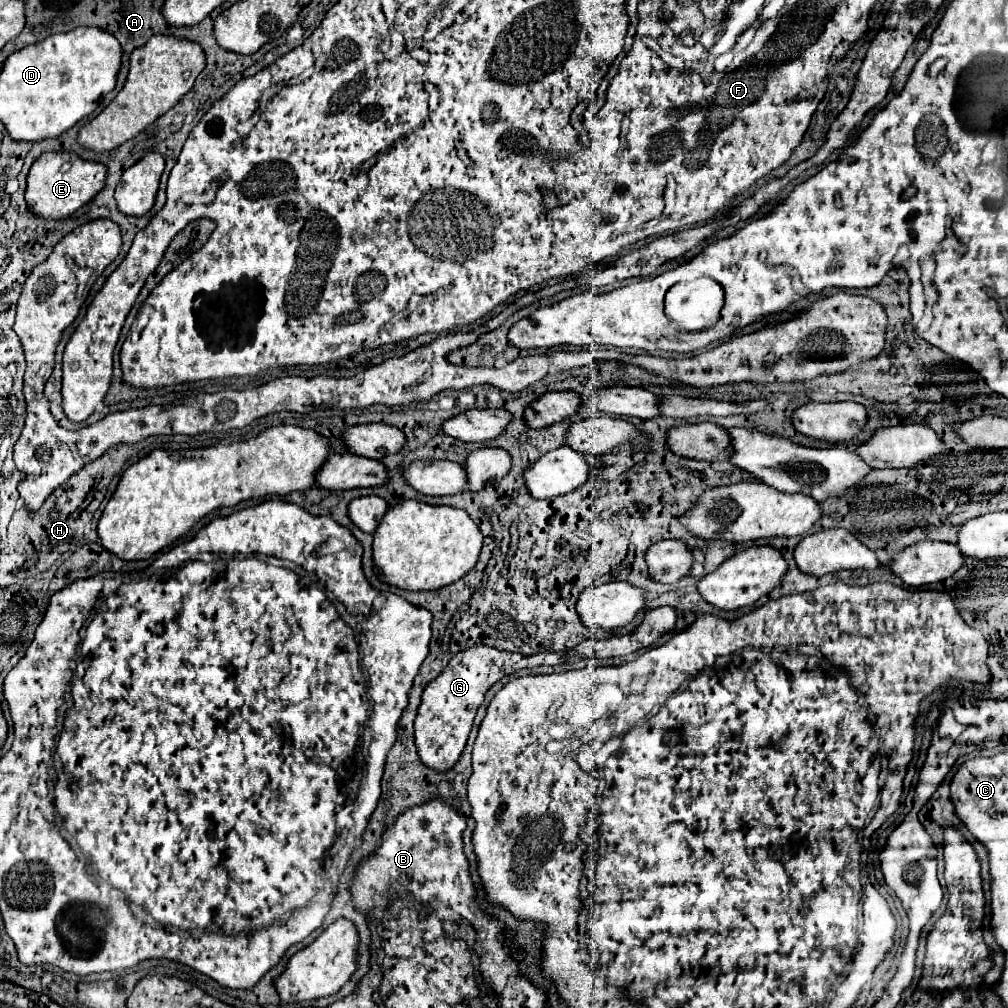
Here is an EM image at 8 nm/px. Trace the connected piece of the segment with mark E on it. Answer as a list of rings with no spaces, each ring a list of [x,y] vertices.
[[[45,152],[41,154],[27,176],[25,200],[27,206],[43,218],[67,218],[83,204],[87,204],[105,184],[107,168],[101,162],[89,162],[73,152]]]

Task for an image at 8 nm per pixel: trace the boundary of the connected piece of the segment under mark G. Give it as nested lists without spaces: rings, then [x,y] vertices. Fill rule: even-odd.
[[[473,646],[463,650],[461,654],[455,654],[449,660],[449,664],[443,668],[443,672],[433,682],[427,684],[421,696],[419,712],[415,718],[415,744],[421,760],[437,772],[445,772],[453,768],[453,764],[459,760],[467,744],[475,712],[481,706],[485,692],[505,674],[515,674],[523,668],[541,666],[547,662],[545,658],[547,658],[545,654],[523,656],[517,652],[495,650],[489,646]]]

